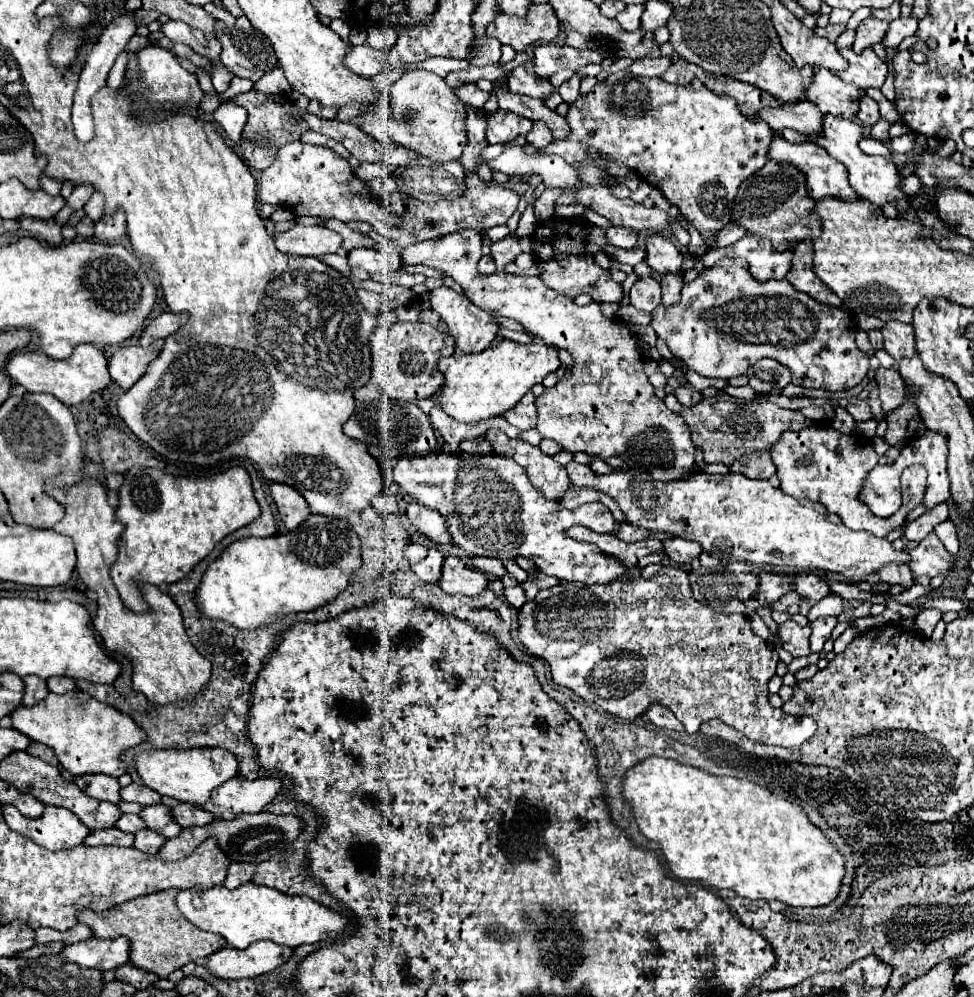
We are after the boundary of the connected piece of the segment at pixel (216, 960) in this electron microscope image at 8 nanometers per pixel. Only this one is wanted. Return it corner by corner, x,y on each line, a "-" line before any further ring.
254,942
252,946
248,946
248,950
220,948
206,958
206,970
222,980
256,978
284,964
290,954
292,950
276,946
274,942

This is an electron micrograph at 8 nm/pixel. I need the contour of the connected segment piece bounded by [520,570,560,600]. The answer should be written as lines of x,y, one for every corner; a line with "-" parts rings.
536,570
534,574
530,574
528,579
520,585
525,591
526,598
533,600
540,590
550,588
550,586
556,586
556,584
560,584
558,578
550,578
546,574
542,574
540,570

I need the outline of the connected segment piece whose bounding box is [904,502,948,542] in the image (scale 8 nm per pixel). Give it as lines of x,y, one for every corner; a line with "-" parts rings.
942,502
936,508
932,508
926,514
922,514
920,518
916,518
914,522
910,522
906,526
906,530
904,530
904,536
908,540
912,540
912,542
920,542
920,540
924,540
934,530
936,524
944,522
946,518
948,518
948,504

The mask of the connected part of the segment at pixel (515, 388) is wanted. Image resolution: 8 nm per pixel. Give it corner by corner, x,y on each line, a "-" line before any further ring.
512,340
500,342
496,348
486,348
480,354
460,354
440,358
438,372
444,376
444,386
432,396
446,414
458,422
480,422
490,416
500,416
526,392
544,380
546,374
560,368
556,348
546,344
516,344

